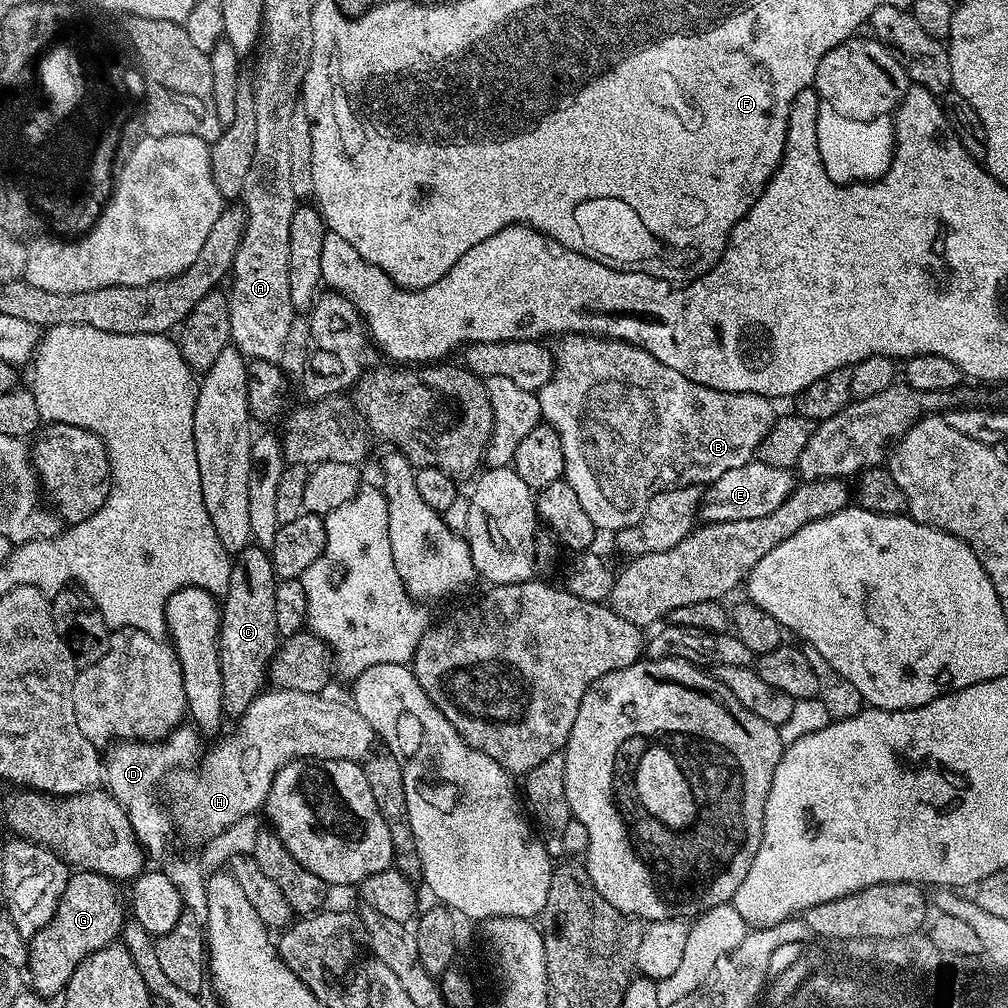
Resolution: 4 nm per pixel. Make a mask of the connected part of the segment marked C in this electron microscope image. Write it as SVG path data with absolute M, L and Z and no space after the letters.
M249 546L237 552L230 564L228 590L220 608L219 663L222 672L222 702L230 717L239 718L254 702L256 696L265 691L268 666L276 656L278 633L274 622L274 590L278 577L272 565L271 555L265 549Z

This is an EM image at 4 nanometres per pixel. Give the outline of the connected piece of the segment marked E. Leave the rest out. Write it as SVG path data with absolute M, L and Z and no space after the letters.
M755 458L746 466L738 466L735 470L726 470L726 474L722 474L722 478L718 478L703 489L698 513L699 519L713 524L714 522L734 522L742 518L763 518L765 514L771 514L773 510L778 510L778 506L782 506L782 502L786 502L786 498L792 493L794 487L792 476L793 473L789 469L766 466L766 462Z

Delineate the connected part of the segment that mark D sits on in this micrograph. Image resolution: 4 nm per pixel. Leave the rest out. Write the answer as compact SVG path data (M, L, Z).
M181 726L163 740L121 740L107 749L103 783L128 811L132 832L149 857L162 855L168 848L168 839L174 836L174 821L169 811L156 800L156 791L159 788L161 791L162 781L169 774L197 763L202 752L200 742L202 736L195 727Z

